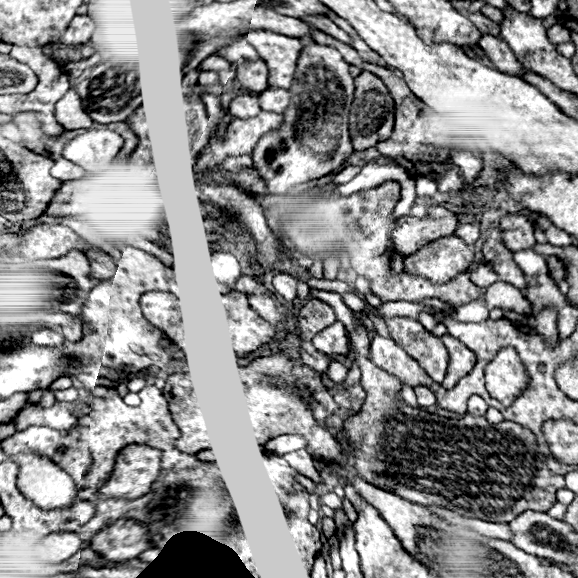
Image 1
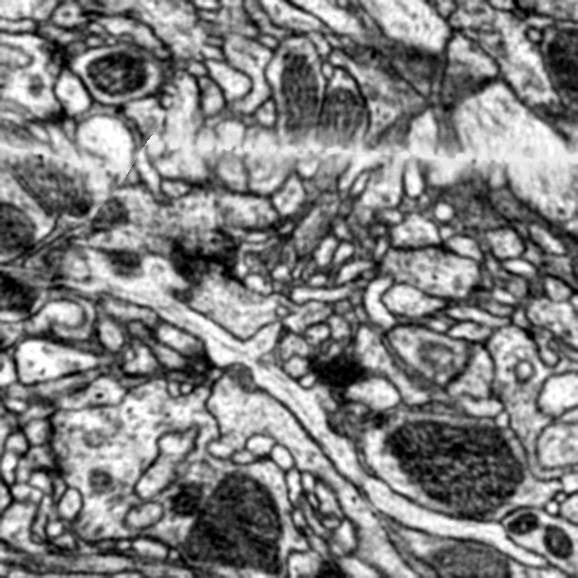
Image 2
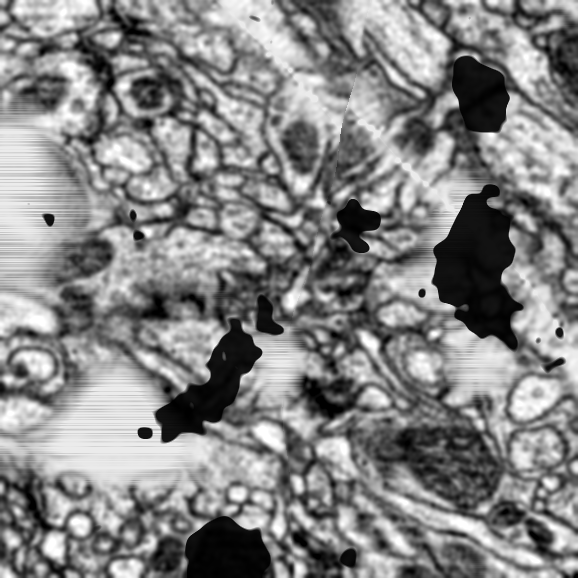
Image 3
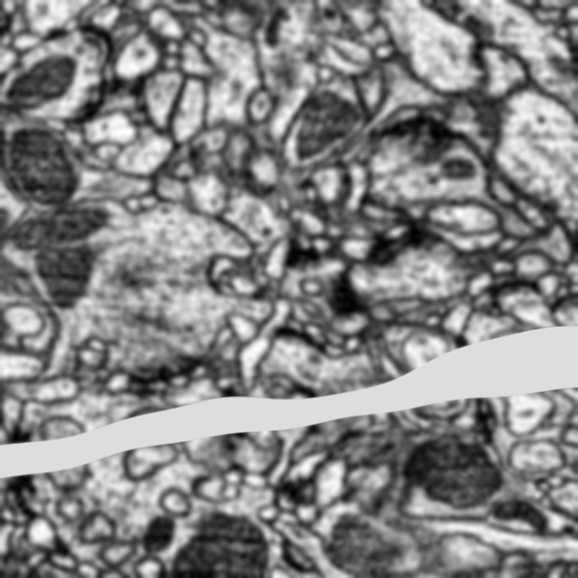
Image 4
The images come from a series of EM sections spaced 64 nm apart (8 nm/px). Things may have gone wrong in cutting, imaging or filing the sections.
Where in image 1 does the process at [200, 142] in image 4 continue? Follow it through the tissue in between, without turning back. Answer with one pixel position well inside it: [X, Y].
[245, 108]

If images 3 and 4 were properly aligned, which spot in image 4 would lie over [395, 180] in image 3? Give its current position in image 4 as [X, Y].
[352, 167]

